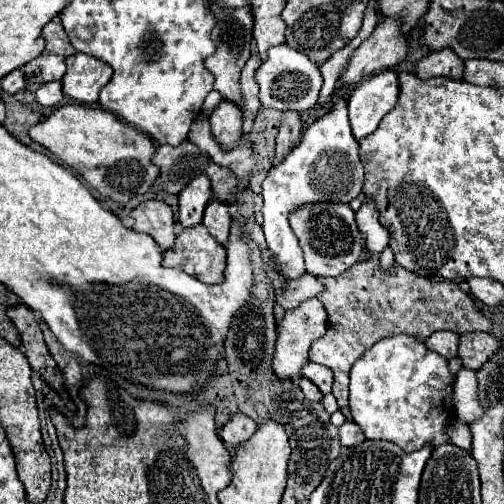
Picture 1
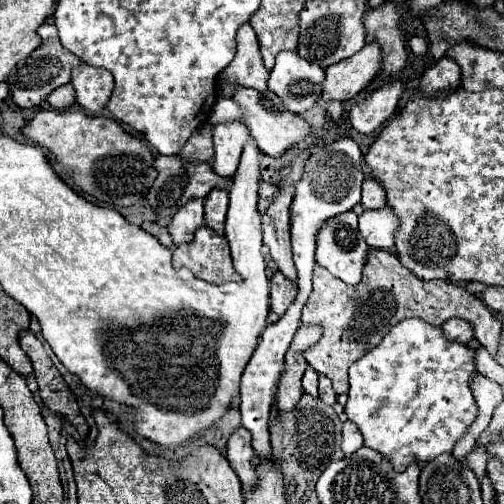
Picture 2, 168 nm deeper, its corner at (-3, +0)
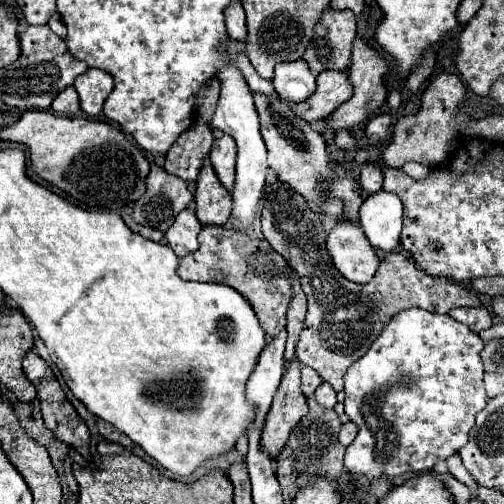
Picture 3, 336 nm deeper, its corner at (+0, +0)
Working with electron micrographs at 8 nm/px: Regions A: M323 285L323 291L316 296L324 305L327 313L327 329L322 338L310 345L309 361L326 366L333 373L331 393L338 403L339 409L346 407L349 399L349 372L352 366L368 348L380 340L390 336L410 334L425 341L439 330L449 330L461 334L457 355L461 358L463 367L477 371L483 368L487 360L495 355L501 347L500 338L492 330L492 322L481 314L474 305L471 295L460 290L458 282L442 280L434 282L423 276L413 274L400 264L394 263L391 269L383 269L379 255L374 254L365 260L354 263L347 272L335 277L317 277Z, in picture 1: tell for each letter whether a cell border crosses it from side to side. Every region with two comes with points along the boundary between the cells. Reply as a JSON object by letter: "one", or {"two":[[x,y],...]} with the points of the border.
{"A":{"two":[[490,333],[488,331],[475,330],[465,331],[461,334]]}}

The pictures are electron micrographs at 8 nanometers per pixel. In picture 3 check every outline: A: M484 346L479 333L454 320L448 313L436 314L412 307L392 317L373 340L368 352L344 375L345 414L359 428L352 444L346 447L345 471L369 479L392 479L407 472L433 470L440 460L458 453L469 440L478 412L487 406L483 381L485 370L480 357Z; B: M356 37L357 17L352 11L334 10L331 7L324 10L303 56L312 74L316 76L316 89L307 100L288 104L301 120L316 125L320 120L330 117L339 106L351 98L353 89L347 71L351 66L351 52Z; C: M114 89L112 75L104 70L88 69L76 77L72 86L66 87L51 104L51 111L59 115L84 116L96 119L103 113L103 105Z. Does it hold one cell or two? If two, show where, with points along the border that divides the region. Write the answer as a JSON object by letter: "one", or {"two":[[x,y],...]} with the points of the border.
{"A":"one","B":{"two":[[346,71],[325,69],[316,76]]},"C":{"two":[[73,84],[78,99],[82,113]]}}

